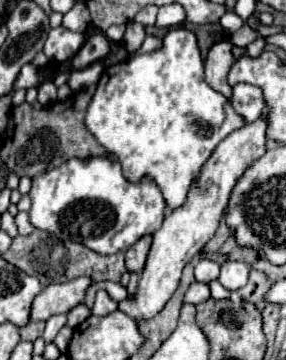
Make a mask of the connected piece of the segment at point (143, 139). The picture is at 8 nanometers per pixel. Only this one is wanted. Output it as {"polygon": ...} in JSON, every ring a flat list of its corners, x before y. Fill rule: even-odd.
{"polygon":[[182,27,170,29,162,37,160,49,110,67,100,77,96,93,86,111,88,131,110,155,116,155,126,179,138,183,142,177,152,177,170,209,186,203,186,193,198,179,198,173,202,173,202,165,208,161,210,153,214,153,214,149,226,135,240,129,242,125,246,125,246,121,234,111,230,99,214,91,204,81,204,61,200,57,196,35]]}

